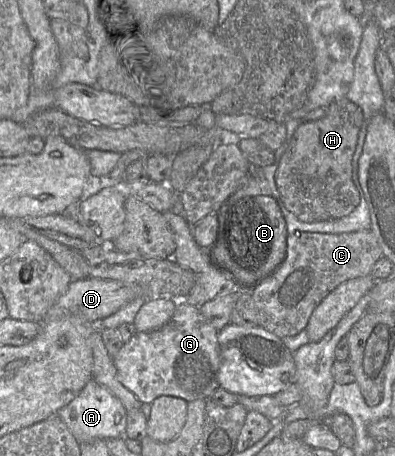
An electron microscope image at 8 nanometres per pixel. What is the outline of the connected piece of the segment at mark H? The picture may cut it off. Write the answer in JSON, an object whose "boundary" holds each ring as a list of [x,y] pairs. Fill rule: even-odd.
{"boundary":[[[344,97],[329,105],[323,118],[305,122],[297,128],[289,148],[282,156],[276,182],[286,208],[300,221],[311,223],[341,219],[351,214],[359,205],[359,191],[352,179],[352,158],[363,123],[361,108]]]}

